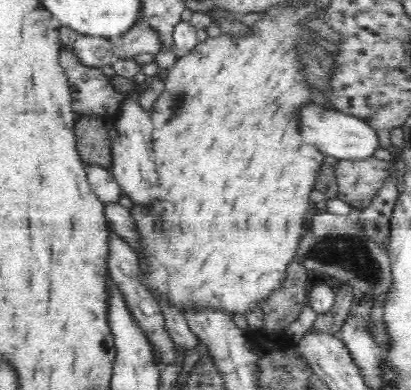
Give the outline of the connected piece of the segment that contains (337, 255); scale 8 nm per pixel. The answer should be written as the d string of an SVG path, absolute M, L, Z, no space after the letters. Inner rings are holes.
M316 211L310 215L311 227L299 241L294 256L294 264L303 266L310 273L310 279L319 280L323 276L329 276L339 280L342 284L346 284L346 286L351 286L354 302L351 305L350 312L356 309L363 296L373 294L375 296L373 310L380 313L385 302L387 302L387 294L393 286L388 242L375 244L369 240L363 228L352 215L318 213Z

